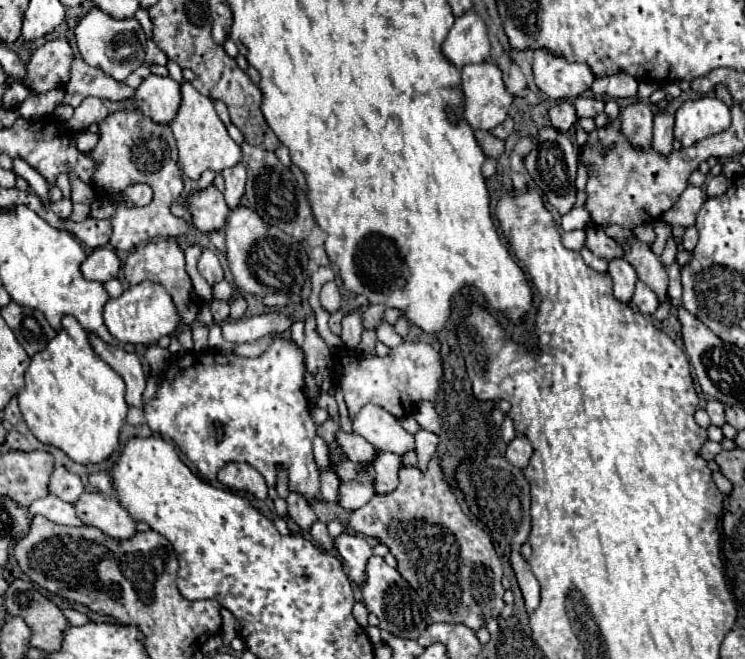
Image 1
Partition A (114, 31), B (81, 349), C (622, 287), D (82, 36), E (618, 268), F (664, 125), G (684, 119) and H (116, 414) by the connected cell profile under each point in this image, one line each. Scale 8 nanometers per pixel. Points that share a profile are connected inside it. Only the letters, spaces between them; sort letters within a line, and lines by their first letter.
A D
B H
C E
F
G

